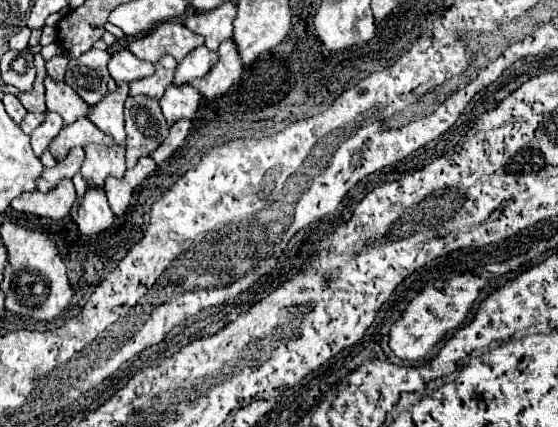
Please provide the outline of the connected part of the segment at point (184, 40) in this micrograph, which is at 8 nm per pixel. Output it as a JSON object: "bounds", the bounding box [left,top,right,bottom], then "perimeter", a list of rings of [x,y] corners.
{"bounds":[129,20,203,64],"perimeter":[[[165,20],[145,36],[135,38],[129,44],[129,50],[141,60],[155,64],[155,60],[159,60],[163,54],[171,54],[175,56],[175,60],[183,60],[183,56],[187,56],[187,52],[191,52],[191,48],[197,48],[199,44],[203,44],[203,36],[187,30],[185,24],[177,20]]]}

